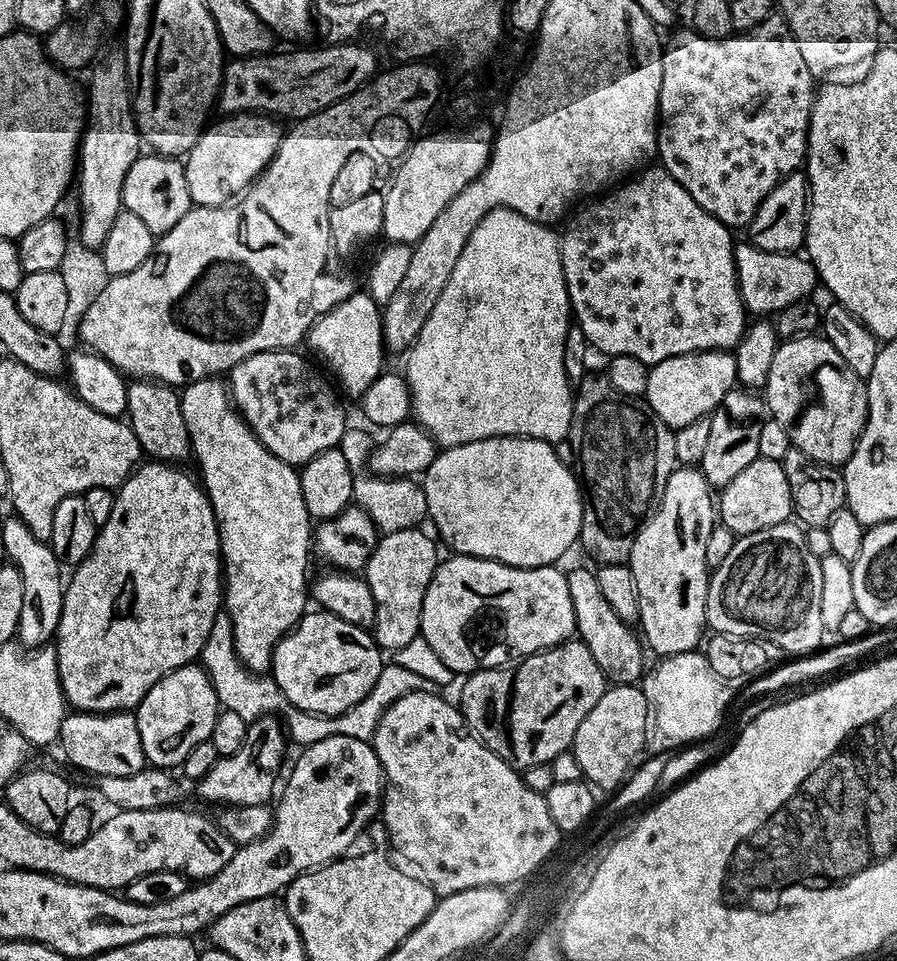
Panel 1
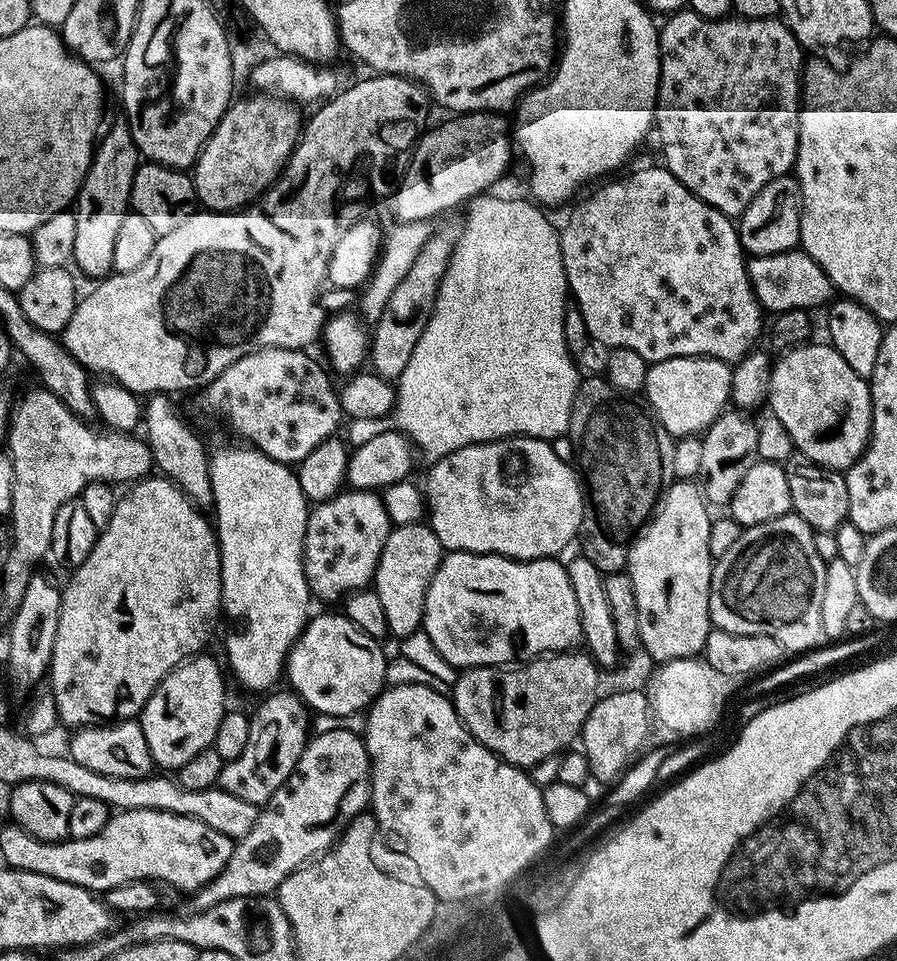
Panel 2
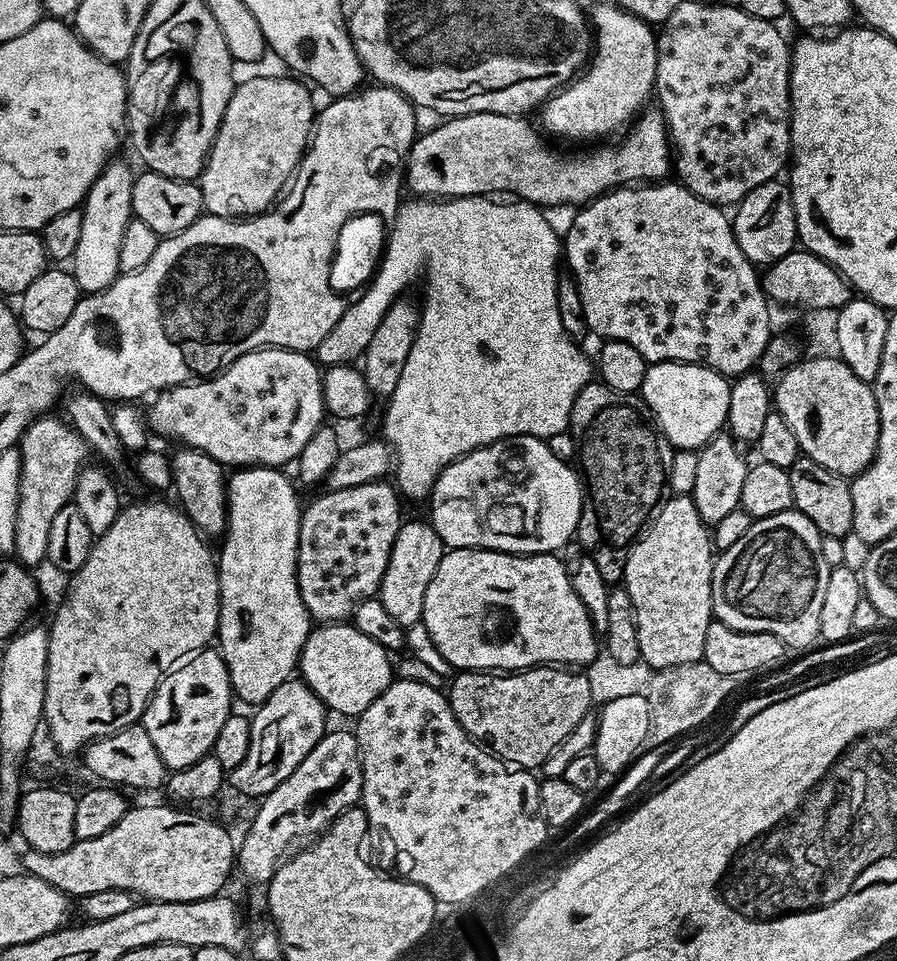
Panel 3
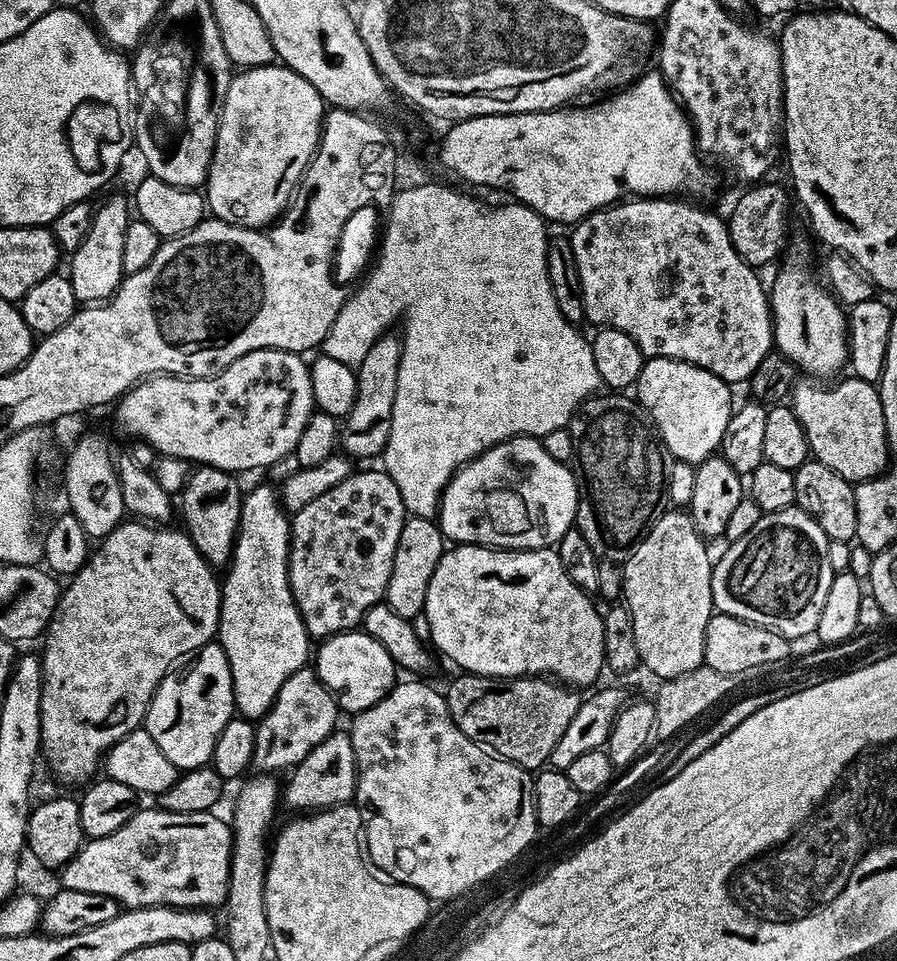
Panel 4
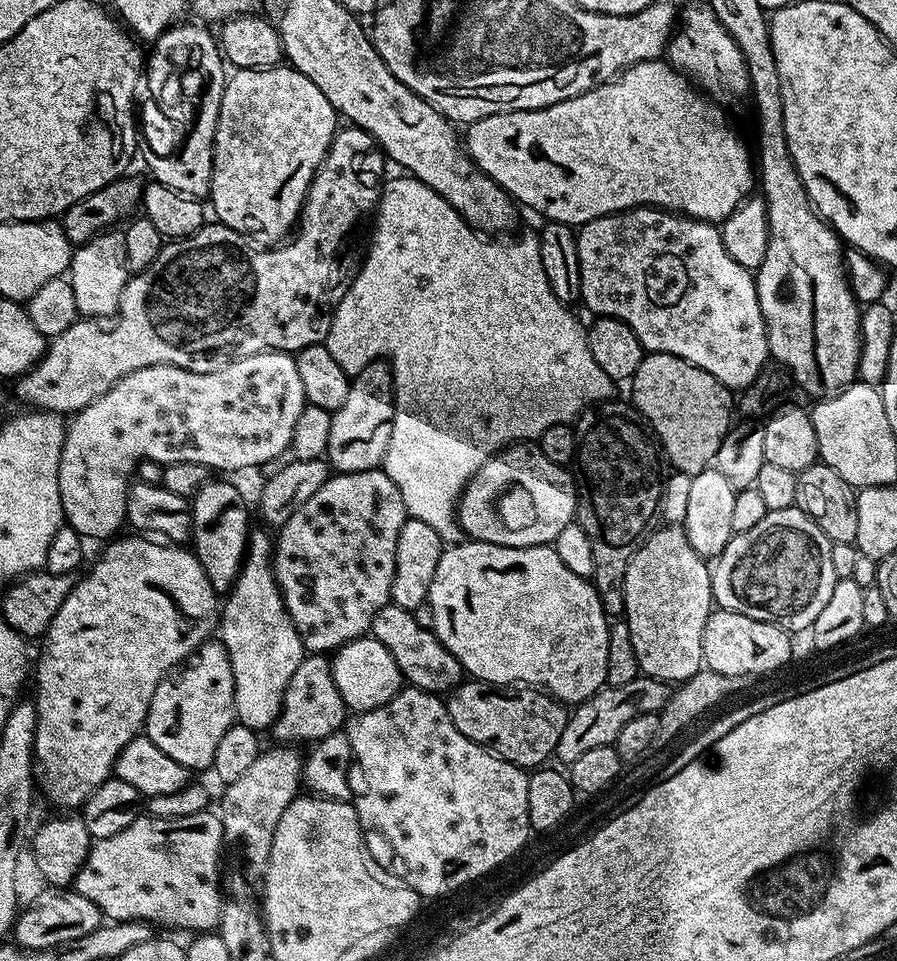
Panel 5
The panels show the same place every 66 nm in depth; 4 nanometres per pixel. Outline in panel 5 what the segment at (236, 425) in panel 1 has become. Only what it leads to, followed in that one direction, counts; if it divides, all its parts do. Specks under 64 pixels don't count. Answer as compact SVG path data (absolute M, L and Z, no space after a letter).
M256 531L249 535L240 577L218 612L218 639L228 652L234 674L232 711L242 726L253 728L257 734L263 733L263 728L271 729L280 716L286 686L306 655L304 643L284 605L276 575L272 573L273 551L271 535Z

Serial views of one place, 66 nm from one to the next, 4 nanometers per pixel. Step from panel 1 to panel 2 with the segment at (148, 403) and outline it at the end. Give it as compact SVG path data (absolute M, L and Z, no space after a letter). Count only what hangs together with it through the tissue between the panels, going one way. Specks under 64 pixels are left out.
M156 394L143 405L142 436L148 441L155 467L169 480L174 481L197 508L212 508L212 483L210 482L210 452L204 449L200 436L176 413L169 397Z

